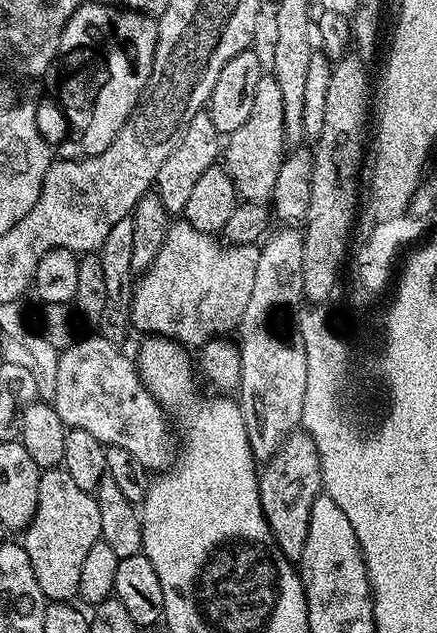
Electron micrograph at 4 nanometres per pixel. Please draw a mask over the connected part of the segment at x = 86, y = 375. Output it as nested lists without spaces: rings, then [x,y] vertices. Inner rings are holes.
[[[99,334],[88,336],[85,340],[84,337],[77,339],[75,344],[63,349],[58,358],[58,383],[54,386],[54,398],[50,403],[58,410],[58,418],[62,418],[65,428],[87,430],[106,446],[122,446],[122,450],[134,454],[144,468],[159,474],[172,467],[178,455],[178,440],[164,409],[141,382],[137,365],[133,361],[131,364],[120,351],[117,345]]]

